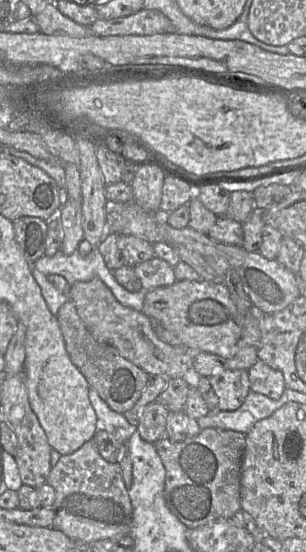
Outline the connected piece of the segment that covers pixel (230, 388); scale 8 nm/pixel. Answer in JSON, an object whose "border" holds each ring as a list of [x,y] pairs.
{"border":[[[224,370],[213,374],[210,383],[218,397],[218,410],[235,411],[239,409],[250,392],[247,370]]]}

